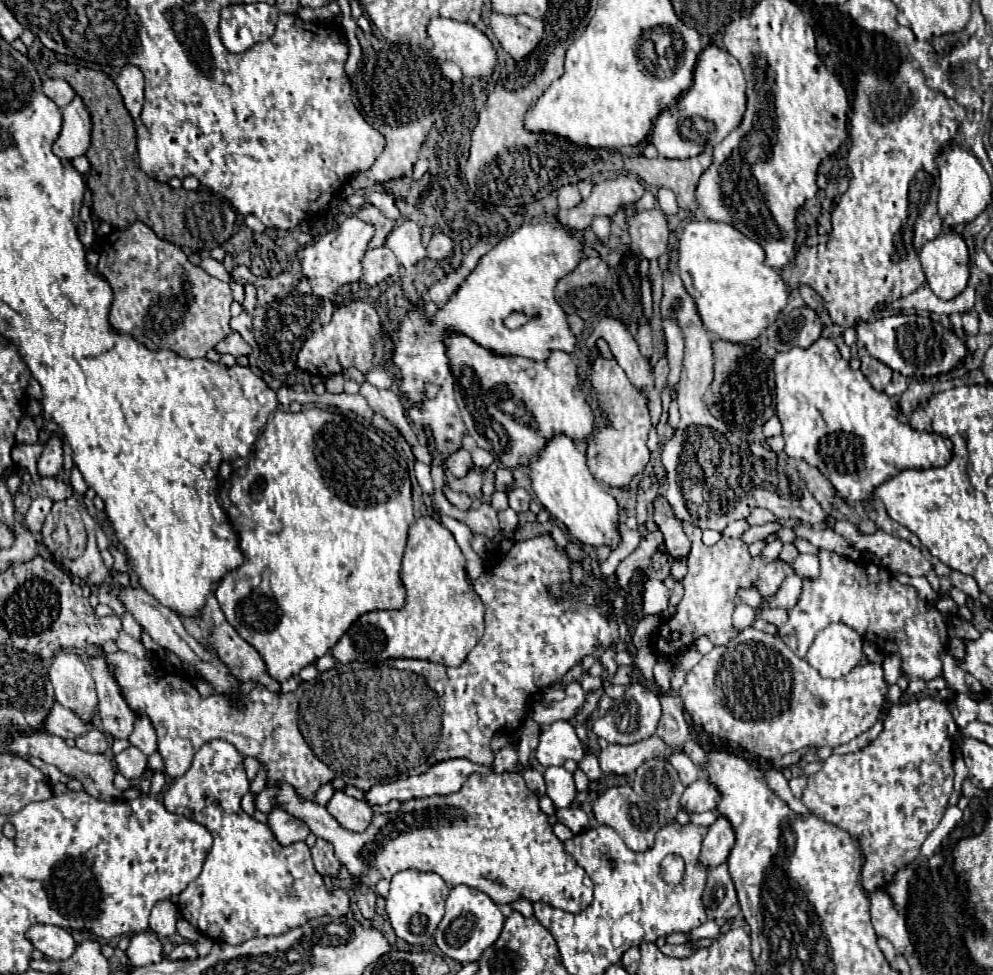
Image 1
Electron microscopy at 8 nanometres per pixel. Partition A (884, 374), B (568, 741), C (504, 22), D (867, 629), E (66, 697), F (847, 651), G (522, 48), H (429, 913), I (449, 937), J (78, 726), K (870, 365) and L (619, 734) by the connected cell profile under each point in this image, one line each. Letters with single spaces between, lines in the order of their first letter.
A K
B
C G
D
E
F
H
I
J
L

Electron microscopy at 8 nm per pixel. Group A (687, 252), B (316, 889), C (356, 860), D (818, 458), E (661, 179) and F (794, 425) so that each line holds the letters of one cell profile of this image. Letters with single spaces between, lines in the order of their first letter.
A
B
C
D F
E

